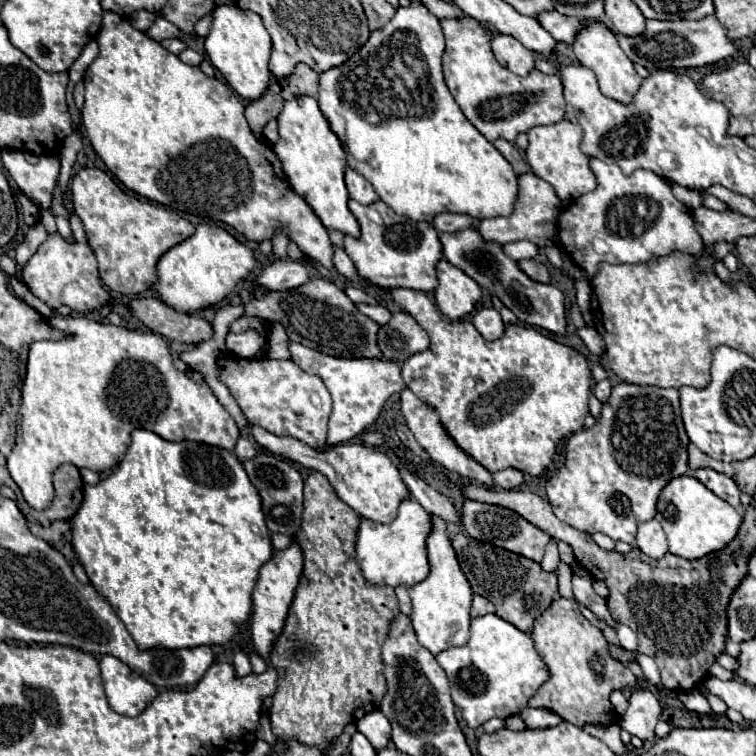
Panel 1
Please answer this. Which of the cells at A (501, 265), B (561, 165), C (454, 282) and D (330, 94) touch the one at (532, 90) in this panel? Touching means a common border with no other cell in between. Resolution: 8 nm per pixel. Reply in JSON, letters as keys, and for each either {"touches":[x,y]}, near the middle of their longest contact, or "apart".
{"A":"apart","B":{"touches":[545,124]},"C":"apart","D":{"touches":[450,91]}}

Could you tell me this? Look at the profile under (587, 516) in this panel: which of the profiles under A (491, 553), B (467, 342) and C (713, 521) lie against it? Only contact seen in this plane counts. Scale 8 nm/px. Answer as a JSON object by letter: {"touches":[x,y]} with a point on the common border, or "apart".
{"A":"apart","B":{"touches":[574,432]},"C":{"touches":[662,490]}}

